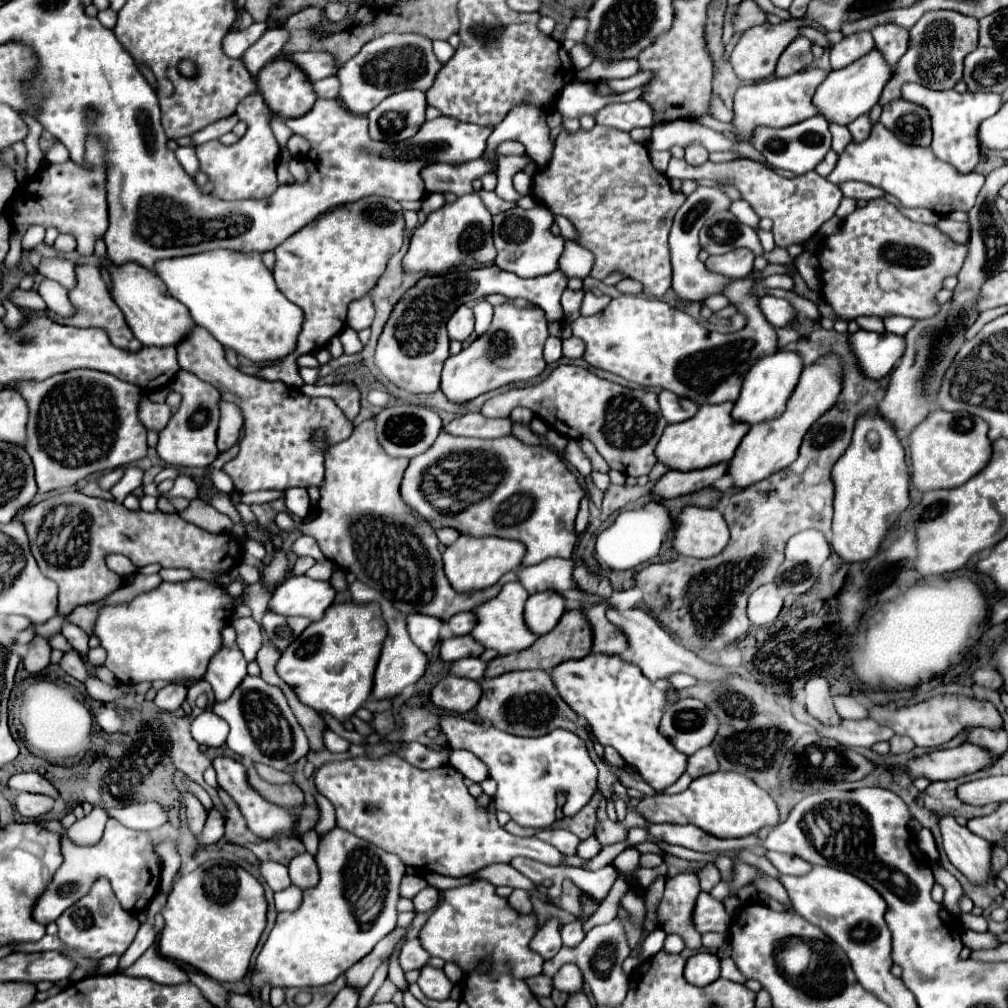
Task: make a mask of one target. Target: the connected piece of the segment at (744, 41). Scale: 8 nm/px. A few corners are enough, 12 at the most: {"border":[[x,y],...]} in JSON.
{"border":[[804,21],[744,31],[730,55],[742,81],[762,81]]}

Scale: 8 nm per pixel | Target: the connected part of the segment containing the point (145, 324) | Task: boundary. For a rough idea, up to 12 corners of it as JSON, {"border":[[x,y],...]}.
{"border":[[138,263],[104,267],[110,295],[142,345],[176,345],[186,307]]}

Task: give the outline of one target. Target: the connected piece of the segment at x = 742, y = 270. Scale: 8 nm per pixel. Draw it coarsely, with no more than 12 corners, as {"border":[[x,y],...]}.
{"border":[[752,251],[708,257],[706,269],[726,279],[752,273]]}

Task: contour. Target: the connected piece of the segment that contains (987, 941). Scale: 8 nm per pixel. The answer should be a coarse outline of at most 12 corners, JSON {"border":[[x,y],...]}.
{"border":[[966,929],[962,943],[970,949],[992,949],[996,937]]}

